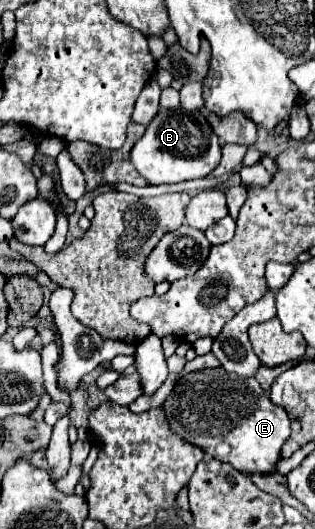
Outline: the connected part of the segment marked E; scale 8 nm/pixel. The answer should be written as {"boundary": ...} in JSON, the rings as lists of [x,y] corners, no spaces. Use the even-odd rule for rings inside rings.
{"boundary":[[[223,367],[183,375],[161,409],[175,435],[203,449],[207,455],[233,465],[241,473],[273,473],[281,447],[289,437],[289,417],[285,409],[271,403],[257,379],[227,373]],[[225,443],[231,451],[221,457],[219,447]]]}

